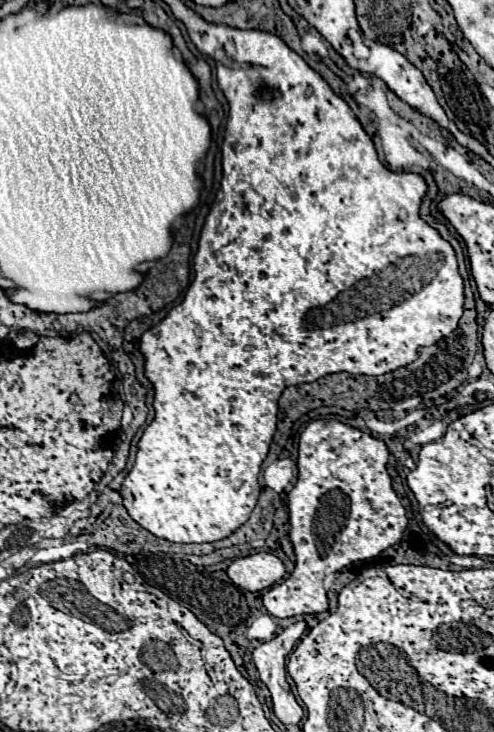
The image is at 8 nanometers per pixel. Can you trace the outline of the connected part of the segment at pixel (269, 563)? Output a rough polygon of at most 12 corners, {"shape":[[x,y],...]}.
{"shape":[[259,551],[233,559],[227,575],[245,591],[283,579],[279,557]]}

